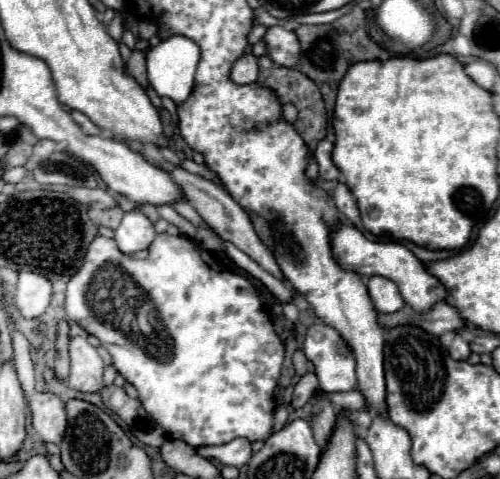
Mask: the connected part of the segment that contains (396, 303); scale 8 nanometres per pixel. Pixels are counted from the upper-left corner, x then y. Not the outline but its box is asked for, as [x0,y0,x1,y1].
[367,275,405,313]

